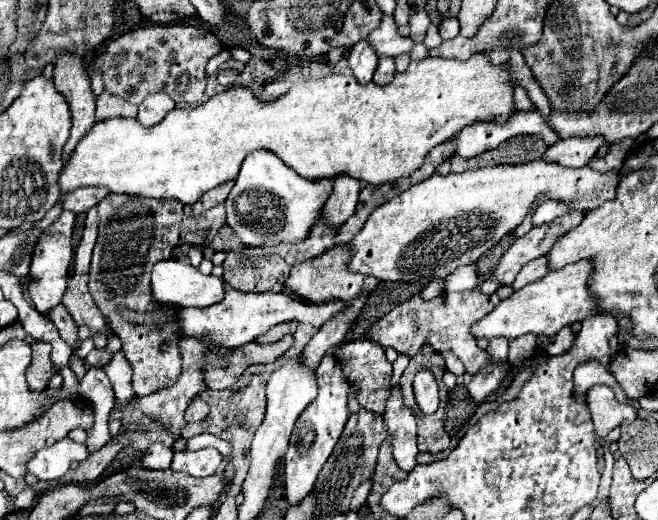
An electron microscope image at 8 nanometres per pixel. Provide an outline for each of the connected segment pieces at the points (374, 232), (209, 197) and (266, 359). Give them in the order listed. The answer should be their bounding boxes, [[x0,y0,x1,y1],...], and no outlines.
[[350,158,620,298],[184,182,234,216],[208,336,294,390]]

